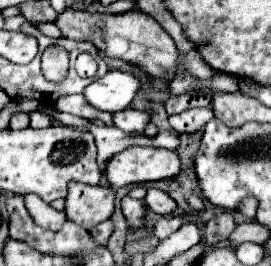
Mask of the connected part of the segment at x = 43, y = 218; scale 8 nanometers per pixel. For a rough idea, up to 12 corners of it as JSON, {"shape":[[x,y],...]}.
{"shape":[[25,196],[25,206],[41,228],[57,232],[67,222],[39,196]]}

